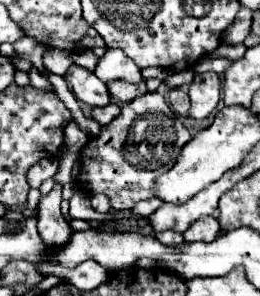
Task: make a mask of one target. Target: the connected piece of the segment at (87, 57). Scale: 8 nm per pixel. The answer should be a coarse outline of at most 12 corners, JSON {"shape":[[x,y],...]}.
{"shape":[[92,50],[72,56],[74,64],[94,70],[98,56]]}

